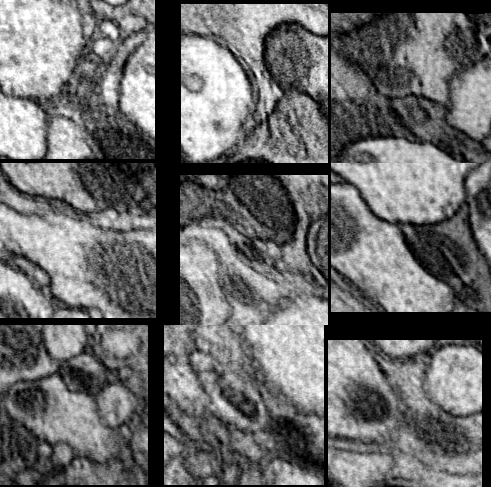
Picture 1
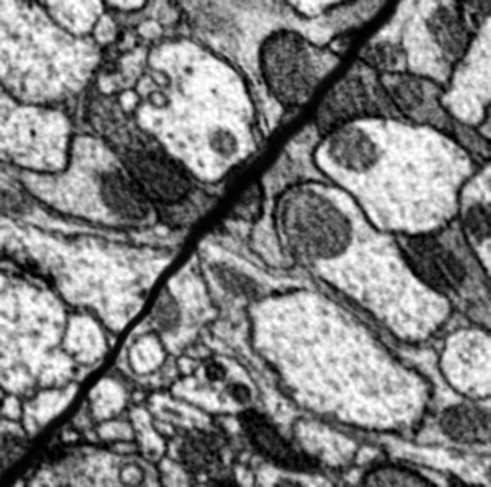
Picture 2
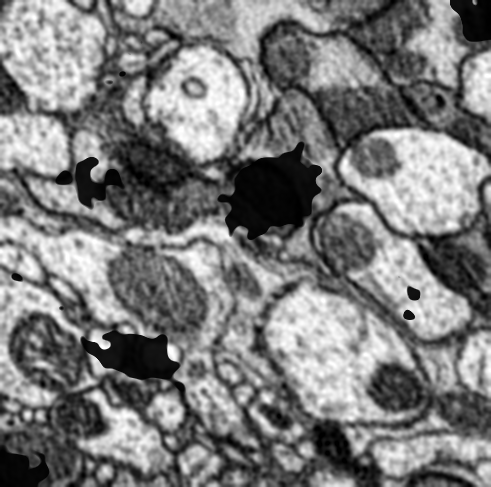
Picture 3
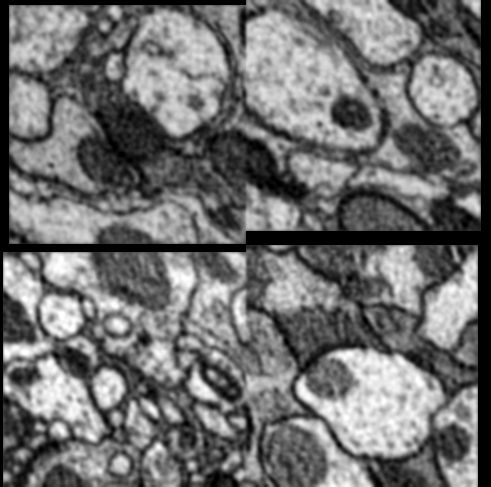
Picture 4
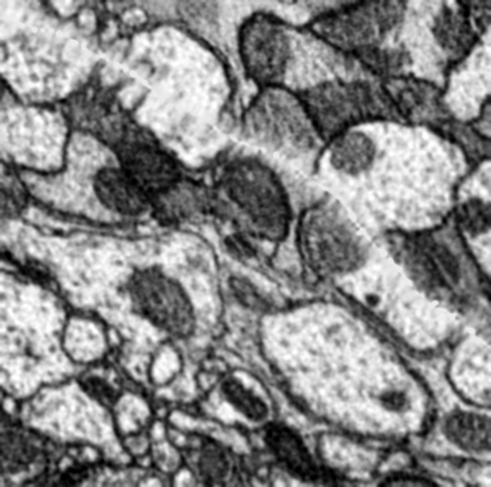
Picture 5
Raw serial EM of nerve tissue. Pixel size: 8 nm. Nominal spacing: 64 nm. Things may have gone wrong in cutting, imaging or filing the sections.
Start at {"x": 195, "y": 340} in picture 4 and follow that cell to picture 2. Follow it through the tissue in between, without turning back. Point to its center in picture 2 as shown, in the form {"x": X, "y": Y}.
{"x": 199, "y": 352}

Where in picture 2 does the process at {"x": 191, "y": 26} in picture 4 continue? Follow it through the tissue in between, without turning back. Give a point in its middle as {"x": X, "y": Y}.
{"x": 208, "y": 126}

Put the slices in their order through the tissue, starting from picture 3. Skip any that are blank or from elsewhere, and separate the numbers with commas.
3, 1, 4, 5, 2

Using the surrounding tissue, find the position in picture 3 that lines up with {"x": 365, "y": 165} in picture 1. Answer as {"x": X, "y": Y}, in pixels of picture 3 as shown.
{"x": 381, "y": 180}

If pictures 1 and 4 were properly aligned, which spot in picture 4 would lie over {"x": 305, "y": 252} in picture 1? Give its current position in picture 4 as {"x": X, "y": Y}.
{"x": 258, "y": 459}

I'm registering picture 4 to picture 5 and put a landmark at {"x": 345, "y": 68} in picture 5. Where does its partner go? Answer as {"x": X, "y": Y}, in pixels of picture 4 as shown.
{"x": 325, "y": 294}

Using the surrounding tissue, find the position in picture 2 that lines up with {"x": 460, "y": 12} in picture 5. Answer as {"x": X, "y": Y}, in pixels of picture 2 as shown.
{"x": 454, "y": 6}

